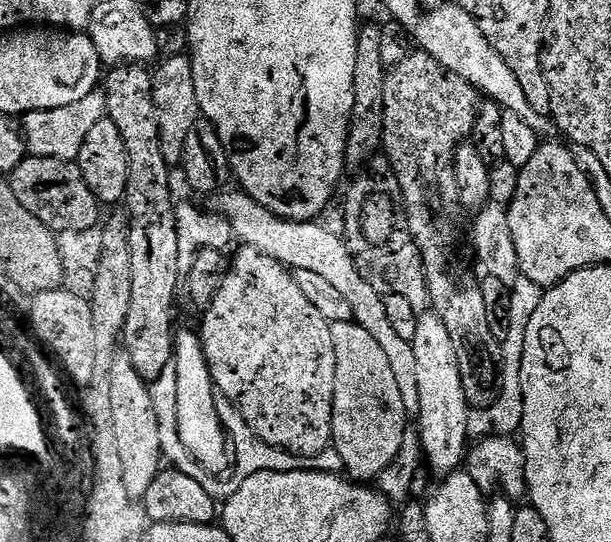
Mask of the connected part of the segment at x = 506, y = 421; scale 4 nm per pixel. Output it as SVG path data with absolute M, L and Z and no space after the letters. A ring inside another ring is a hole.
M520 276L511 291L511 310L509 319L509 335L503 342L503 390L499 398L489 407L476 409L469 419L469 434L475 439L486 439L492 435L515 435L520 432L523 424L523 388L521 387L521 359L525 331L529 327L529 319L533 319L533 311L541 307L541 299L545 292L544 286L533 283L525 276Z

